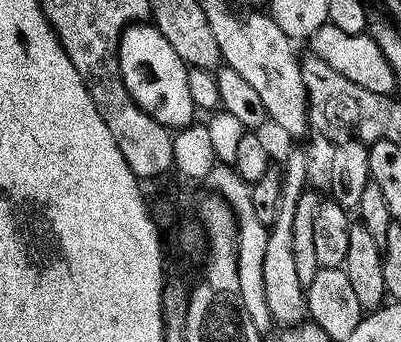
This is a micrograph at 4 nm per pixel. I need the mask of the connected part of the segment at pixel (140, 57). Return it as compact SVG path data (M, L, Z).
M133 24L120 36L120 79L126 84L128 94L154 120L169 128L181 128L194 122L197 113L194 100L190 100L190 84L188 83L189 67L178 53L170 48L170 43L162 36L159 28L153 24Z

